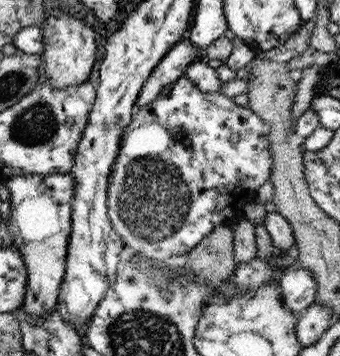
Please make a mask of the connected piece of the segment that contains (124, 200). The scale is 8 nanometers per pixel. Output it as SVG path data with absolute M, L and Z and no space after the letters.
M185 77L177 78L175 82L171 83L171 90L167 95L157 96L155 100L147 103L147 105L139 107L135 105L131 110L130 121L121 134L117 156L113 160L107 176L106 205L111 228L119 235L126 249L135 252L135 254L145 254L147 258L153 258L153 260L169 260L173 256L188 253L215 226L223 224L232 229L237 219L244 218L243 206L256 199L255 190L265 180L268 180L269 174L271 174L268 133L267 123L259 115L255 115L249 109L249 106L239 106L233 101L233 98L223 94L201 92L199 87L195 86L195 83L189 81L189 79Z

